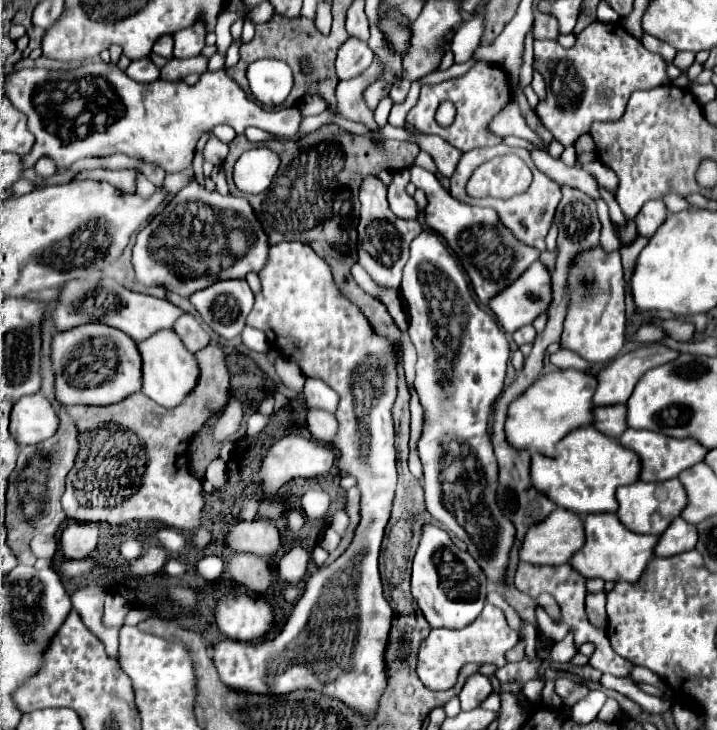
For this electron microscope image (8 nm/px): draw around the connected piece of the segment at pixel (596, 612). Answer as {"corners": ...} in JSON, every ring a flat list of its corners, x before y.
{"corners":[[589,593,587,595,587,617,597,627,605,627,607,625,605,593]]}

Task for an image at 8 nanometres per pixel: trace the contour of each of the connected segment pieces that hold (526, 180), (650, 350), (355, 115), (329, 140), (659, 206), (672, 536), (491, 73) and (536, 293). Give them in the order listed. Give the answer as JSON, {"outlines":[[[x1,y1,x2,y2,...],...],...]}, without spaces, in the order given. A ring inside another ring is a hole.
{"outlines":[[[497,157,493,165,477,168,466,184,471,197,501,197,525,193,533,175,531,169,519,157]],[[641,345,635,351,619,355,603,371,597,373,599,385,593,397,593,403,599,405,617,405,627,403,637,379,657,365,673,361,679,351,671,351,665,345],[607,401,607,403,605,403]],[[375,57,371,67,365,69,359,77,349,79,349,81,341,81,337,85,337,113,347,117,349,121,363,123,371,133,377,133,379,125,375,123,373,109,367,107,363,93,373,81,381,79,381,75,383,75,383,63]],[[327,123,299,141,267,143,267,147,277,149,281,155,275,185,261,195,247,195,247,199,253,205,257,219,263,223,269,241,273,245,279,241,307,241,317,255,331,265,341,293,361,307,373,329,379,335,399,339,401,331,395,327,385,305,367,295,351,275,351,267,357,263,357,223,361,209,357,191,367,175,411,167,421,149,415,143,405,141,383,141,383,145,375,147,375,143,363,135,353,135,347,141,347,131,335,123]],[[653,199,653,201,645,203,635,219,637,233,651,237,659,229,659,225,665,221,665,217,667,217,667,209,661,199]],[[679,517,659,537,655,555,657,557,673,557,673,555,695,549,695,545,697,545,697,527]],[[479,61,475,67,471,67,465,75,457,79,447,79,443,83,435,85,423,85,419,93,417,105,409,111,407,121,415,125,417,131,429,133,429,135,441,135,445,141,449,141,453,147,459,147,461,151,471,151,473,147,483,147,483,145,497,145,501,143,501,137,493,135,487,125,489,121,511,101,511,85,507,73,499,65],[441,101,453,101,457,107,457,117,453,125,449,127,439,127,435,121,435,111]],[[537,261,517,279,517,283,511,283,505,291,501,291,497,297,493,297,489,307,499,317,499,323,505,329,505,333,511,335,519,327,531,325,543,311,547,311,551,305,551,299,553,299,551,297,551,273,541,261]]]}

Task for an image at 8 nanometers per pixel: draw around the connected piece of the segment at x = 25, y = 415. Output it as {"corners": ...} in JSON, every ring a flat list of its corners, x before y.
{"corners":[[43,393,27,395,11,411,11,435,21,445,41,443,55,435,59,415]]}

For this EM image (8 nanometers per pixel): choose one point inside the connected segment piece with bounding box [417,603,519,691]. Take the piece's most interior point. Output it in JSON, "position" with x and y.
{"position":[441,656]}

